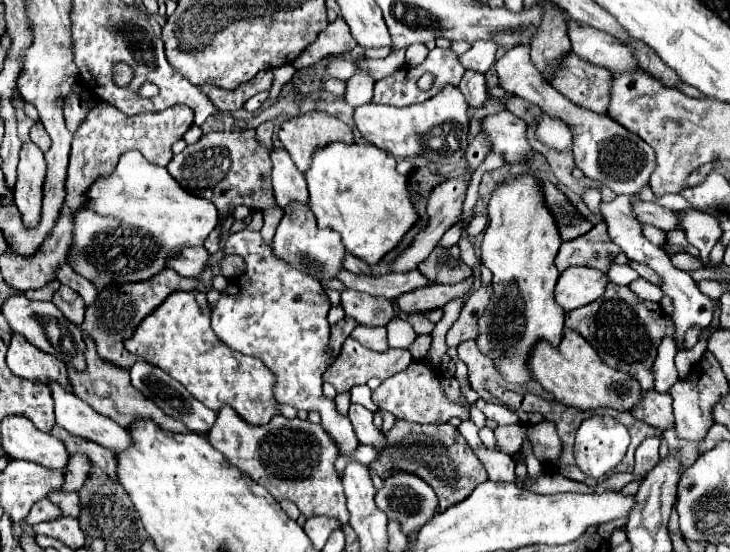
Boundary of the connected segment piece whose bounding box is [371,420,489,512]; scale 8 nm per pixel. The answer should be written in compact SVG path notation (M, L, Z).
M397 420L395 426L387 432L387 440L389 440L389 446L385 448L379 460L371 462L371 468L381 478L385 478L387 472L391 472L393 468L403 468L405 472L413 472L421 476L427 484L431 484L431 488L435 490L439 498L437 512L443 512L449 506L463 502L477 484L489 478L487 470L475 456L475 450L467 444L467 440L463 440L463 436L451 424L439 424L439 426L425 424L423 426L415 422Z

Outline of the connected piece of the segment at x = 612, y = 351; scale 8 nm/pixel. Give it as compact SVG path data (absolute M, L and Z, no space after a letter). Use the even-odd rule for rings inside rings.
M609 282L603 296L583 308L565 314L565 328L583 334L583 338L595 348L599 358L621 372L631 374L643 390L653 388L651 366L655 362L657 344L665 334L673 332L669 320L665 320L663 310L657 302L641 300L627 286Z

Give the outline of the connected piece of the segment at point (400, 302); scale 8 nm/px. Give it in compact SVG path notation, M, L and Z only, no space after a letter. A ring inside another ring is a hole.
M469 276L455 286L427 284L427 288L415 288L415 292L405 292L403 296L397 296L395 302L407 314L421 314L433 308L443 308L455 296L465 296L471 290L473 282L474 277Z

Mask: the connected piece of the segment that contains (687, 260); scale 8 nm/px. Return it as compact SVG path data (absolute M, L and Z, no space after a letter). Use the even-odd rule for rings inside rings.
M687 252L673 254L673 256L671 256L671 262L673 262L677 268L685 270L685 272L689 272L689 270L697 270L697 268L703 266L701 260L697 260L695 256L691 256L691 254L687 254Z

